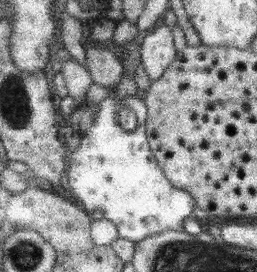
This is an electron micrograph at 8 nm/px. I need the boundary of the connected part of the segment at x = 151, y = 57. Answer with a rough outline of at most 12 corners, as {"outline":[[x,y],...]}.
{"outline":[[164,25],[144,38],[141,54],[151,80],[178,60],[173,30]]}

